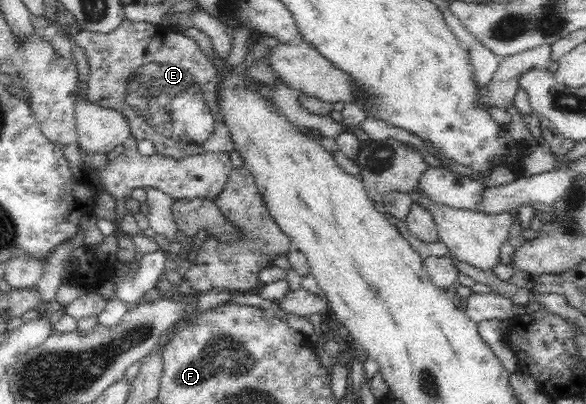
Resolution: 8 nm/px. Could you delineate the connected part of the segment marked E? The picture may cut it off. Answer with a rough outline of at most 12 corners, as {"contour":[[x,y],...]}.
{"contour":[[174,28],[71,34],[136,143],[234,151],[216,67]]}

